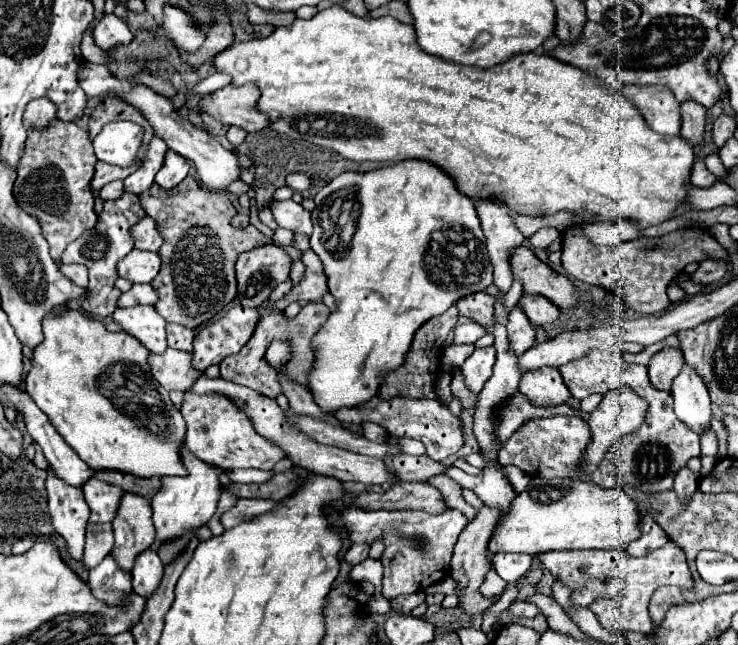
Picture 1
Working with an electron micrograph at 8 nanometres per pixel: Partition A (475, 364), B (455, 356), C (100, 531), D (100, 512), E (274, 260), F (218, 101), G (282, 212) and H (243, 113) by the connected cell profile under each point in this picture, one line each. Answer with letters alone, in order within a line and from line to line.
A
B
C
D
E
F H
G

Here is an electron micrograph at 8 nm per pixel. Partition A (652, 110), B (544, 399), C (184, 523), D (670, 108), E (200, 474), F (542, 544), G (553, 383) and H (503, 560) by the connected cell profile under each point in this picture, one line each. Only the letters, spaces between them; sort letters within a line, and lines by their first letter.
A D
B G
C E
F
H

